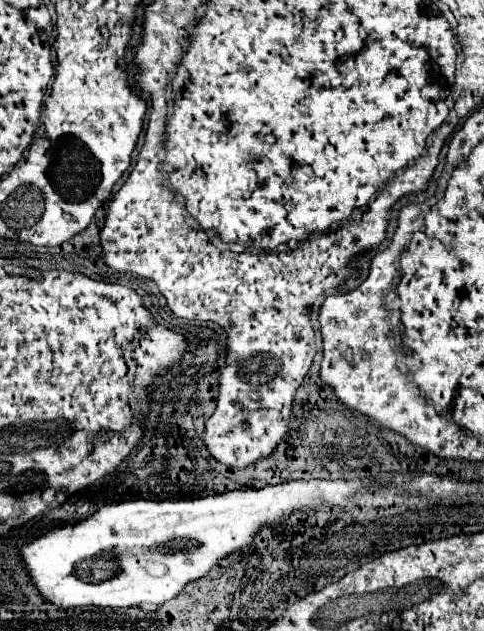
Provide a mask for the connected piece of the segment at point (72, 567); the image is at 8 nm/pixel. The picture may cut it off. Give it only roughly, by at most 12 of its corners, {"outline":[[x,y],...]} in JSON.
{"outline":[[315,478],[105,504],[19,548],[55,608],[163,604]]}

